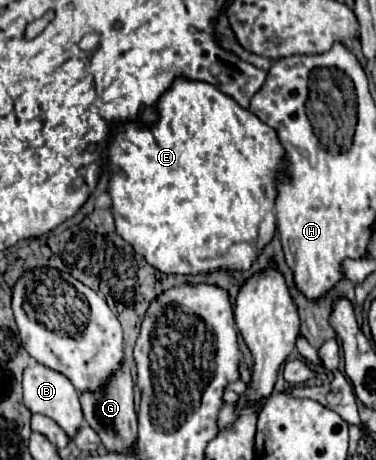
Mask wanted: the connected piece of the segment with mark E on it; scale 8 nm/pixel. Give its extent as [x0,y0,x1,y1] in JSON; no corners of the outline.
[108,77,280,273]

